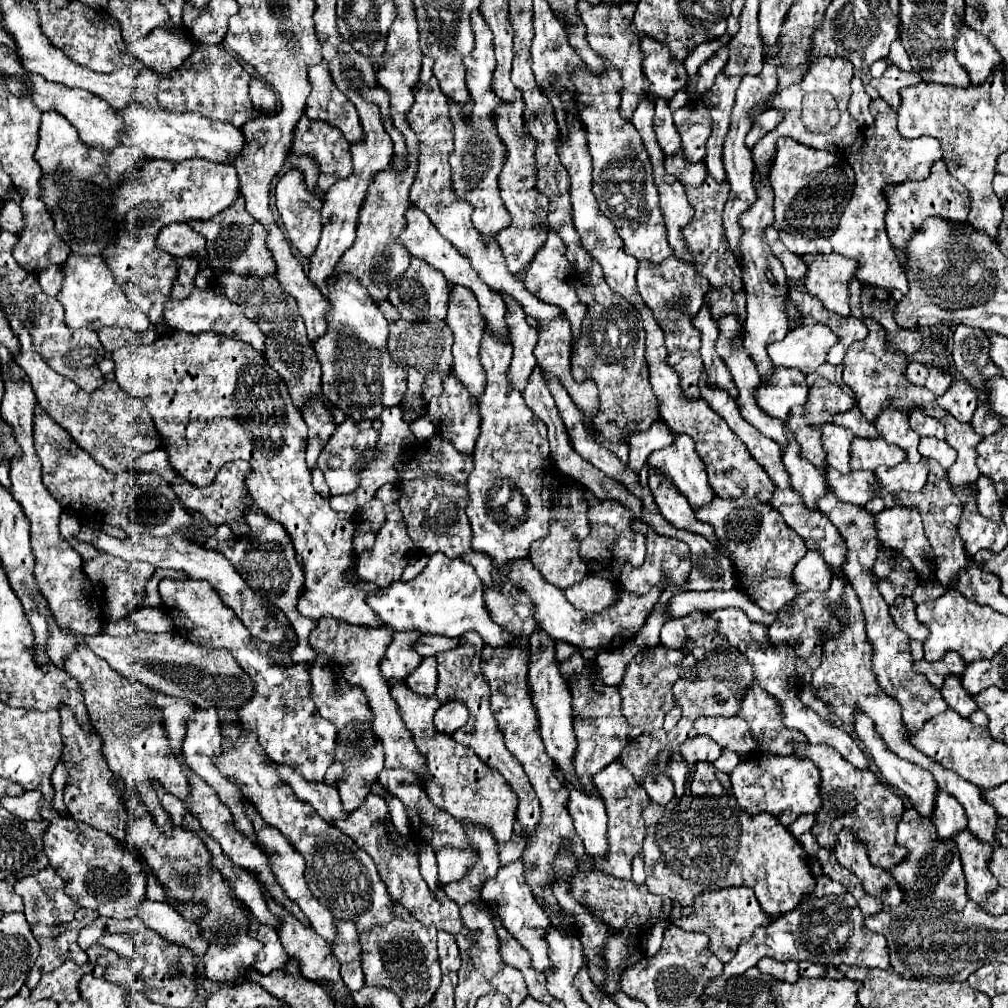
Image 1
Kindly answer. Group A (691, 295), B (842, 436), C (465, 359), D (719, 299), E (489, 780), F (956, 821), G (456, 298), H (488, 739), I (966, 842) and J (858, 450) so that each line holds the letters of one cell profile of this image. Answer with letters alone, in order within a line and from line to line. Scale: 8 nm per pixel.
A
B
C G
D
E
F
H
I
J

